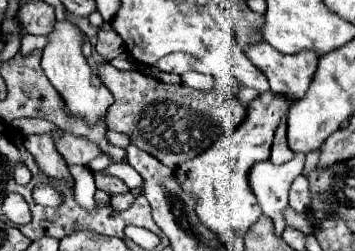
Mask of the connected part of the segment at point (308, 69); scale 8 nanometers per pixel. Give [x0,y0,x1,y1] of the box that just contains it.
[246,44,318,102]

